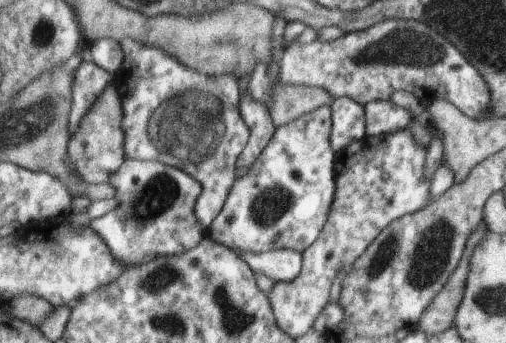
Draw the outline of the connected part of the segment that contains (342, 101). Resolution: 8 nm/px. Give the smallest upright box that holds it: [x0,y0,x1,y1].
[330,97,364,151]

